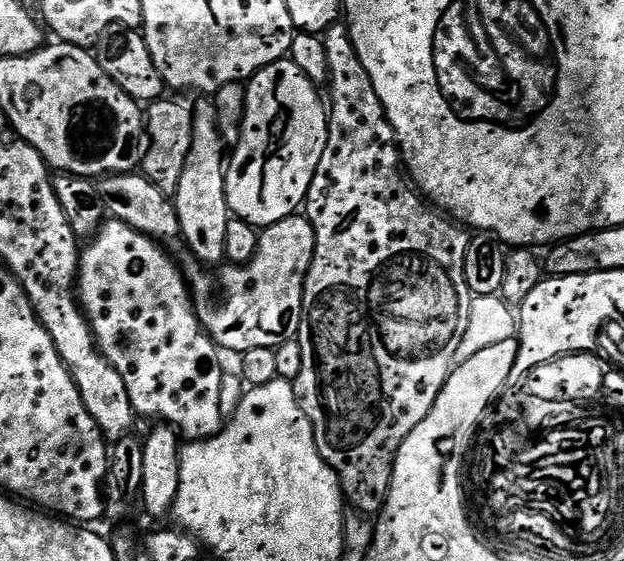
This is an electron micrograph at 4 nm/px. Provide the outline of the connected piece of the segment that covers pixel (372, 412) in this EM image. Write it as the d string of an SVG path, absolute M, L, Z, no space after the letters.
M337 23L330 26L328 32L323 34L322 40L326 47L332 101L330 97L326 151L322 151L322 163L318 163L318 171L310 183L306 202L306 216L314 227L316 246L314 259L310 263L310 271L306 275L304 284L304 314L298 334L302 347L302 371L298 371L294 384L302 411L306 419L310 419L318 451L322 459L326 459L328 466L340 477L340 490L344 493L345 502L361 515L376 515L383 509L388 498L392 468L406 435L410 435L410 431L414 431L414 427L418 427L418 423L422 423L422 419L430 415L446 379L457 364L458 343L462 343L462 335L466 335L466 327L470 323L470 303L474 296L466 283L466 251L470 233L467 228L461 227L455 220L449 219L443 212L426 203L425 198L410 184L402 168L396 136L378 99L378 91L374 91L370 75L366 75L366 67L362 67L362 59L358 59L358 51L354 51L354 43L347 24Z

